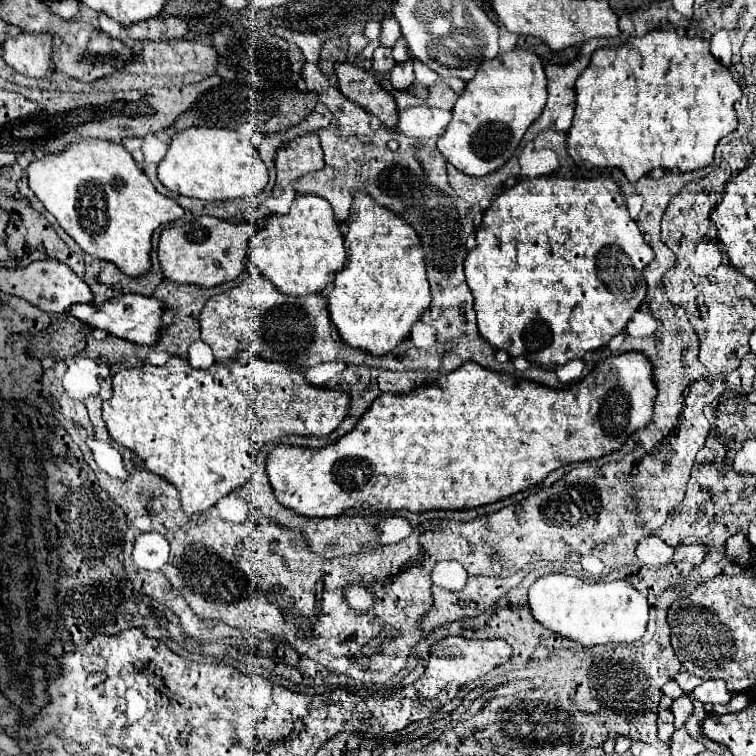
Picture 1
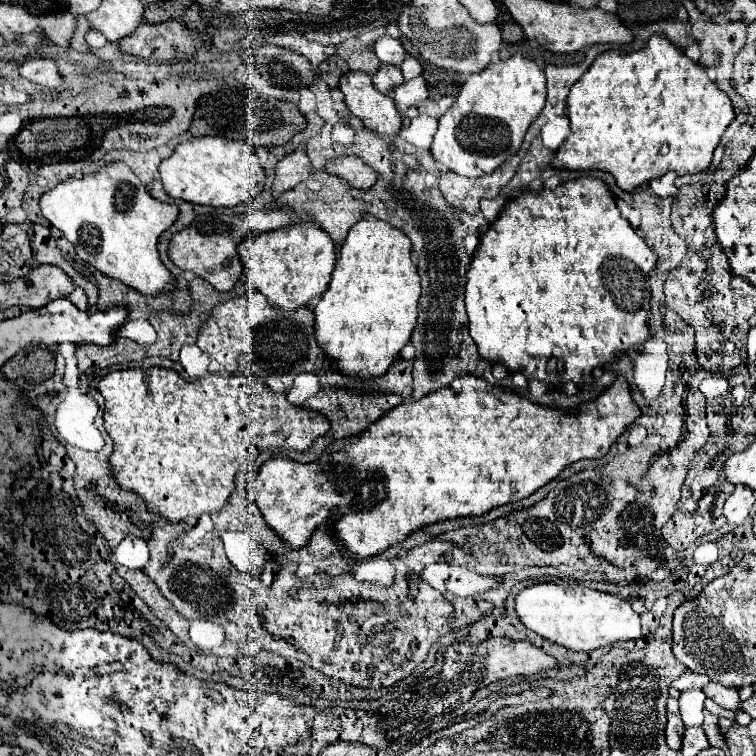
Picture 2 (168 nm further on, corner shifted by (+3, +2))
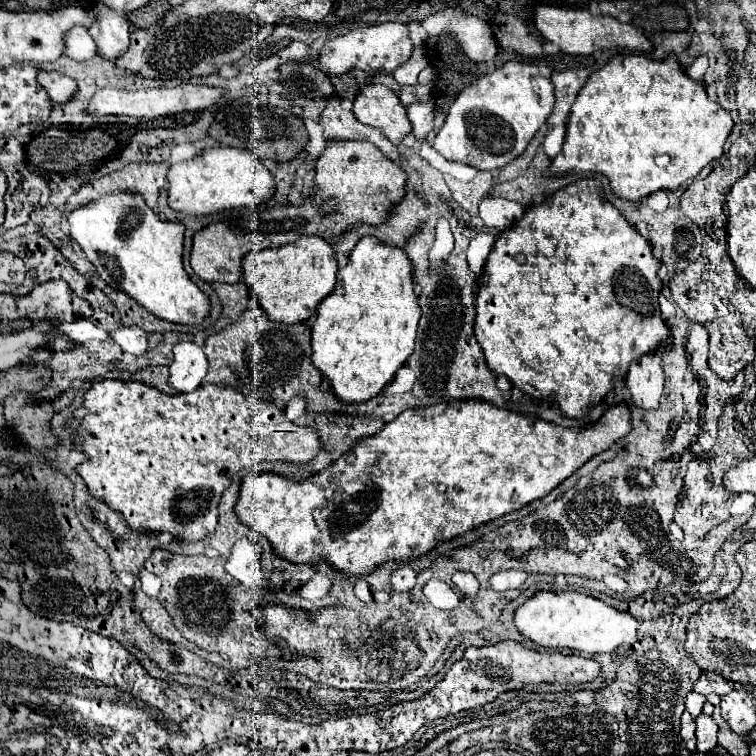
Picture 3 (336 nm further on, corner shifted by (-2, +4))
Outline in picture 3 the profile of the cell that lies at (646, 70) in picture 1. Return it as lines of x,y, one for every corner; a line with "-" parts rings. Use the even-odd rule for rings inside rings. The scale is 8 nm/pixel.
618,54
612,56
606,66
596,70
582,86
566,126
566,142
562,152
552,160
550,172
602,172
608,176
616,196
624,200
640,200
656,190
676,190
686,180
696,178
704,166
722,156
724,142
734,124
730,112
708,98
704,84
692,80
674,54
662,62
648,60
640,54

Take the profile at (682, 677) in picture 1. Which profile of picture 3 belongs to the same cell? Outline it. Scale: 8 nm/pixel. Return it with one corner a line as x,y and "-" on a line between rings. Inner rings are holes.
702,672
694,684
694,692
700,692
704,696
708,696
710,692
716,692
722,696
732,690
734,690
734,684
726,678
720,678
720,674
716,674
716,672

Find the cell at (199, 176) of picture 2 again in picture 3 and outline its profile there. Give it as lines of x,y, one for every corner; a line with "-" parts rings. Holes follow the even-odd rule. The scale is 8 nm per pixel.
216,146
202,150
196,158
168,168
168,204
186,214
214,214
228,208
262,204
274,194
274,178
266,166
248,150

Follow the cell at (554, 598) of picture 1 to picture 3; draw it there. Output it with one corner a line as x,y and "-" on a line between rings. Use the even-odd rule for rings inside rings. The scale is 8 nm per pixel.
536,592
522,606
516,608
516,628
546,648
572,648
578,652
614,652
622,644
634,644
640,622
630,614
616,610
614,606
582,594
582,592

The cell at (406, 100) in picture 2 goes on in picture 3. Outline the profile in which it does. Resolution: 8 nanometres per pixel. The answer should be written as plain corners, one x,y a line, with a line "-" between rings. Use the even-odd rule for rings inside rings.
416,102
416,104
410,104
406,110
408,110
408,118
412,122
412,134
420,142
424,142
428,132
432,130
434,104
432,102

